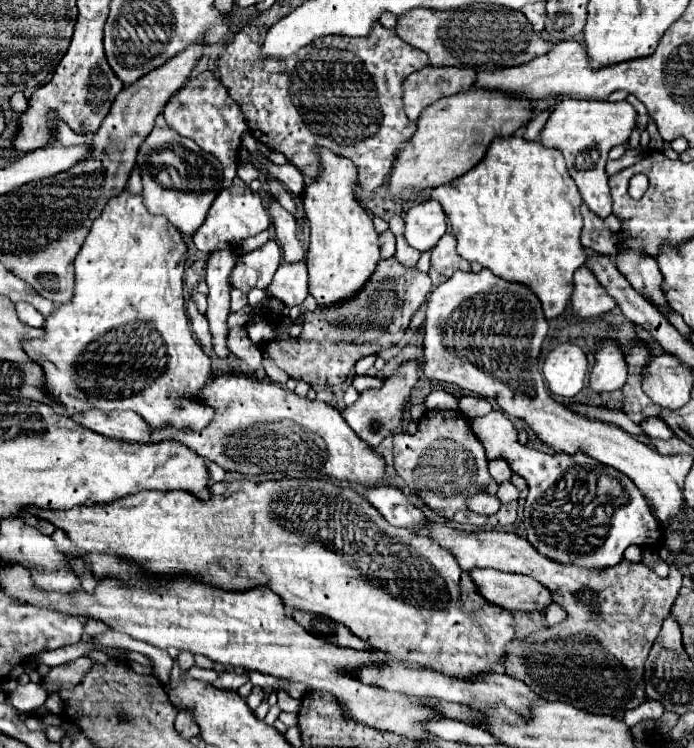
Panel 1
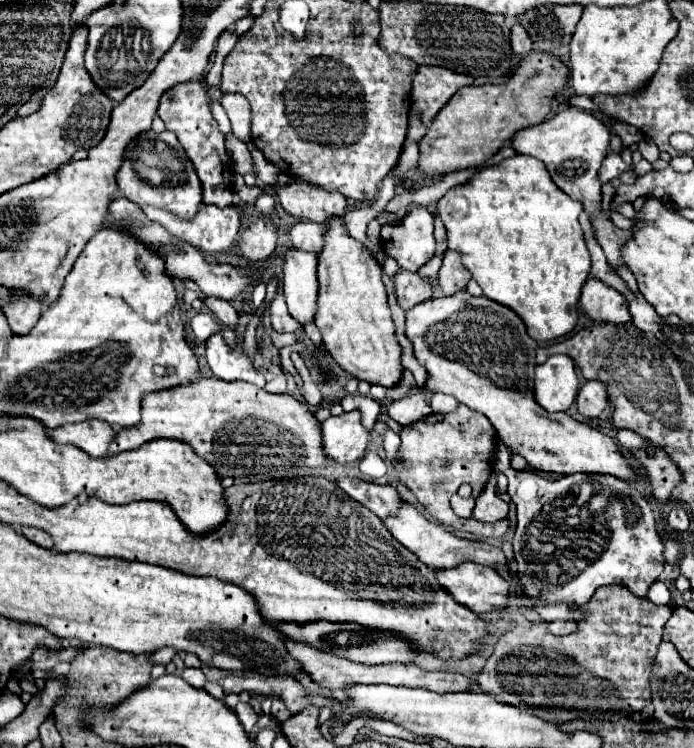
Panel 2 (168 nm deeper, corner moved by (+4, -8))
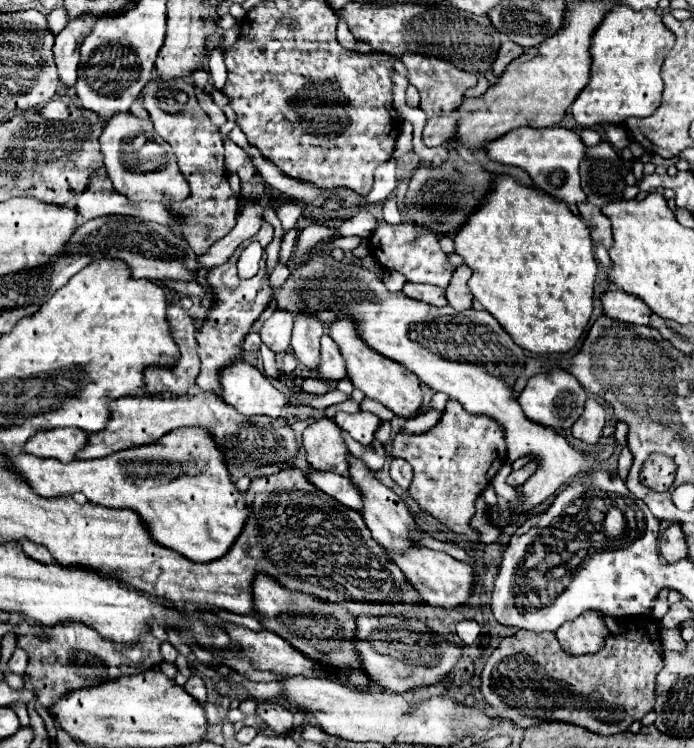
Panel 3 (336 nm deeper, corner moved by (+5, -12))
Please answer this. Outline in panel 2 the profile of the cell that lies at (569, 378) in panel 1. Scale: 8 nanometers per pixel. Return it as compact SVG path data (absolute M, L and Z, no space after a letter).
M551 356L545 364L535 368L535 400L547 412L569 410L577 398L579 378L575 362L569 356Z

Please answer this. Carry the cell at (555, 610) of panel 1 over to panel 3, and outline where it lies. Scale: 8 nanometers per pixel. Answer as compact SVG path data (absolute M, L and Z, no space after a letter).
M586 612L586 616L578 616L576 620L558 628L556 638L566 654L582 656L600 652L608 638L610 630L604 624L602 612Z

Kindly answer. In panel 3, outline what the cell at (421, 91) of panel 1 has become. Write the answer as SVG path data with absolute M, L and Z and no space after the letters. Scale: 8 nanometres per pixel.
M406 52L400 58L408 70L408 82L412 86L416 86L416 90L420 92L420 109L428 118L441 116L450 113L456 108L460 108L462 100L464 100L464 92L472 86L476 86L478 78L476 74L464 72L460 68L456 68L454 64L434 58L434 56L424 56L424 54L414 54L414 52Z

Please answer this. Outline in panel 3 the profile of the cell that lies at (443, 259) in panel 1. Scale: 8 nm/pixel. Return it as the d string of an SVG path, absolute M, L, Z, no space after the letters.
M460 266L456 268L450 286L446 288L446 298L448 304L456 310L456 312L464 312L468 308L472 308L472 292L468 290L468 280L472 276L472 270L468 266Z

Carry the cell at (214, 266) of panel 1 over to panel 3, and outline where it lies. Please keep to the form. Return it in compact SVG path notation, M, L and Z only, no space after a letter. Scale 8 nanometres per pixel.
M236 362L220 372L222 400L232 404L242 416L280 418L286 396L278 392L272 382L254 366Z

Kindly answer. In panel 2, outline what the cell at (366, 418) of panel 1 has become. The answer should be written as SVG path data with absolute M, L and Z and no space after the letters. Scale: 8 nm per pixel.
M361 412L331 416L323 424L323 448L339 464L359 462L371 442L371 430L361 424Z

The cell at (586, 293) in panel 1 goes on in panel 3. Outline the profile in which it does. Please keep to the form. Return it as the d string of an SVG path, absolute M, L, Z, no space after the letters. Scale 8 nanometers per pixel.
M622 290L606 292L602 296L602 306L604 306L604 314L608 314L610 318L628 324L644 324L644 326L650 324L652 310L638 296L632 296L628 292Z

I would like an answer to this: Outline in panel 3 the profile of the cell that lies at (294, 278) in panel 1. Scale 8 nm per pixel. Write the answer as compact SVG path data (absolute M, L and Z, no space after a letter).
M276 310L260 328L260 338L262 342L274 352L274 354L284 354L290 346L290 336L292 336L292 314Z

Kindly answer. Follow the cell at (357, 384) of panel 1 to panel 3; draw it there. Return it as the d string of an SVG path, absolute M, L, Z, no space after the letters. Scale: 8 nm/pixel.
M338 410L336 416L334 416L334 420L336 420L336 424L338 424L340 428L348 430L350 436L352 436L354 440L358 440L362 446L372 444L374 432L376 432L378 426L380 426L380 418L378 418L376 414L364 412L364 410L360 410L360 412L356 412L356 414L346 414L346 412L340 412L340 410Z

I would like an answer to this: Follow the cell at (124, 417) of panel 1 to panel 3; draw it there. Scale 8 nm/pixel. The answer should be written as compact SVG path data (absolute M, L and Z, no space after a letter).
M52 428L34 434L26 444L24 452L38 458L56 458L60 462L74 462L74 454L86 446L88 434L80 428Z

